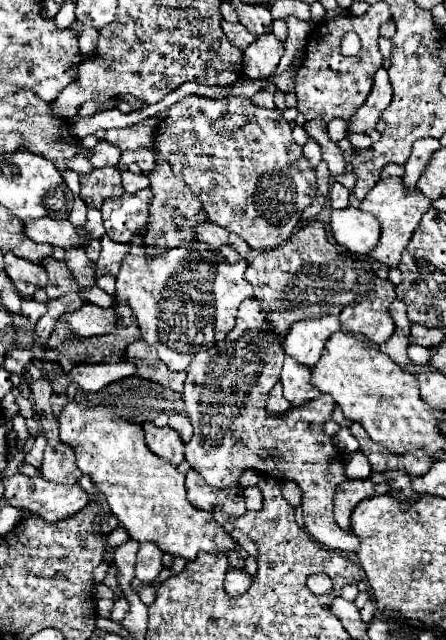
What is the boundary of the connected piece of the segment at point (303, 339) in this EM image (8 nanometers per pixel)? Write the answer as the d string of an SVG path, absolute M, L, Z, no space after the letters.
M332 315L298 321L292 325L290 333L284 337L282 349L288 357L296 359L300 365L306 365L312 369L318 363L326 341L338 329L340 329L340 323Z

